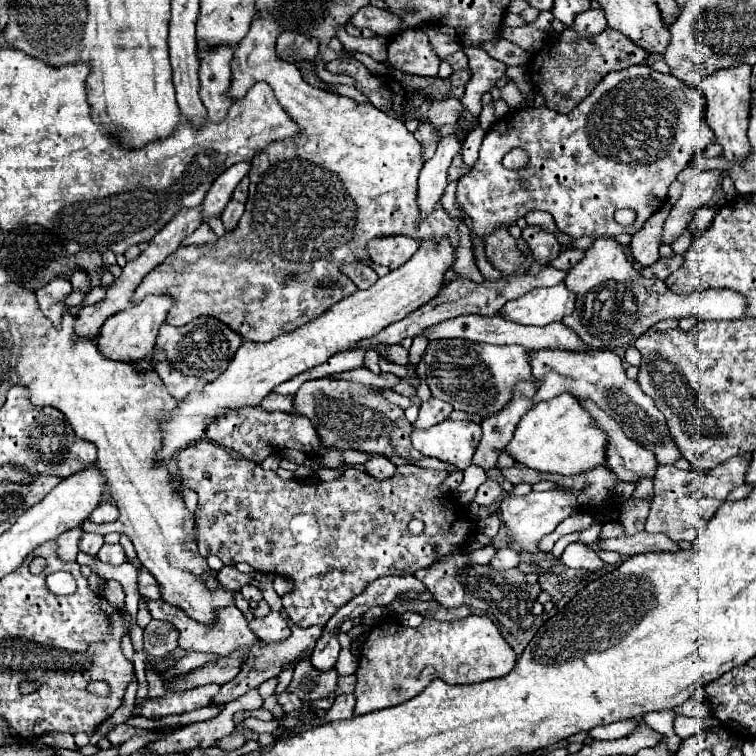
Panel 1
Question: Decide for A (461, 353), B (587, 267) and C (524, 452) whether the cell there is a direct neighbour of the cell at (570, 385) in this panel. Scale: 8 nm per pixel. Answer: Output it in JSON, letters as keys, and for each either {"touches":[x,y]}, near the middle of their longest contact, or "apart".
{"A":{"touches":[530,364]},"B":{"touches":[603,348]},"C":{"touches":[558,395]}}

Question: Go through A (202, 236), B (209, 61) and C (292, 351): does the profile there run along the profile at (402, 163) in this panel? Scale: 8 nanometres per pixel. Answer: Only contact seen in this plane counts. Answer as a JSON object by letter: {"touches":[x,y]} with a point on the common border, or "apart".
{"A":{"touches":[200,244]},"B":{"touches":[230,77]},"C":{"touches":[303,324]}}

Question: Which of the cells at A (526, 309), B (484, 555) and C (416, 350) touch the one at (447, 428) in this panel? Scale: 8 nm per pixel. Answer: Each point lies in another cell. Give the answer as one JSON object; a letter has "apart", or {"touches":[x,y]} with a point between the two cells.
{"A":"apart","B":"apart","C":"apart"}

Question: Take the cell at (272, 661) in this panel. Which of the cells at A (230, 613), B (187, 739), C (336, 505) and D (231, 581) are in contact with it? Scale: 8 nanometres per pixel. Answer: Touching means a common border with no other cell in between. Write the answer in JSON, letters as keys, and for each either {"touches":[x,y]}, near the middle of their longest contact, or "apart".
{"A":{"touches":[256,653]},"B":{"touches":[235,699]},"C":{"touches":[306,627]},"D":"apart"}

